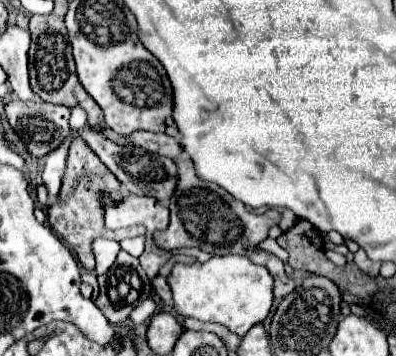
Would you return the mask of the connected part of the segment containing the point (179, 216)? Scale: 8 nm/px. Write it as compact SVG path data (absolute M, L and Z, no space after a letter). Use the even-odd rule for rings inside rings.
M176 158L178 166L178 182L176 190L170 198L170 226L164 232L156 232L156 244L166 250L176 248L188 248L196 246L210 254L246 254L256 264L264 264L270 274L274 276L274 296L284 298L294 290L294 280L286 276L282 260L256 250L256 246L268 238L268 230L272 226L278 226L280 222L280 210L270 208L264 214L248 212L248 208L234 200L224 188L218 188L218 184L200 180L194 162L190 158Z

